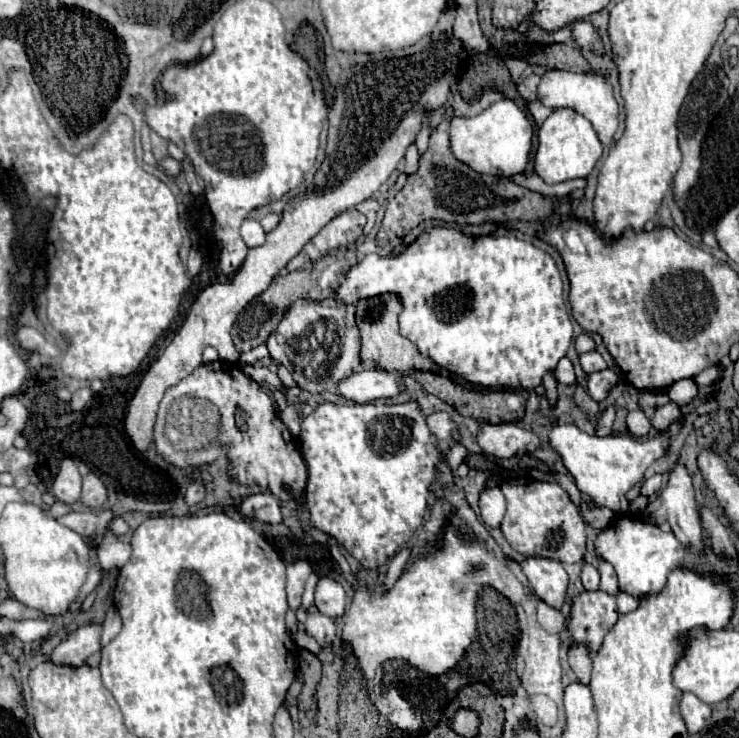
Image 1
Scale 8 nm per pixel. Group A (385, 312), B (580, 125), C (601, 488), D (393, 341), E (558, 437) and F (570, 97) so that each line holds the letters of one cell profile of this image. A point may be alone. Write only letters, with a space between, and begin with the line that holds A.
A D
B
C E
F

